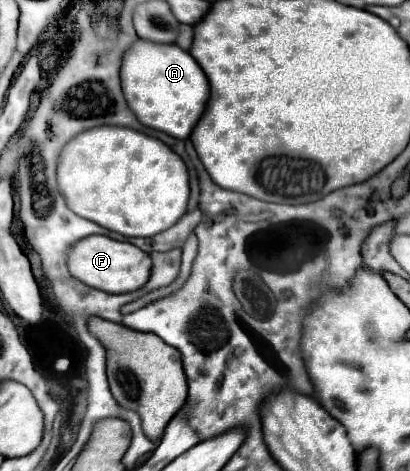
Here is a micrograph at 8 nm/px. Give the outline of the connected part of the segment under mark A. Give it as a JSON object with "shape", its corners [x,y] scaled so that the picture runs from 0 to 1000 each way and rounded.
{"shape":[[[332,85],[302,115],[293,166],[298,195],[312,208],[312,225],[322,225],[332,251],[351,268],[405,280],[434,297],[454,297],[468,285],[478,255],[493,251],[507,225],[512,183],[502,157],[488,149],[478,127],[429,93],[400,98]]]}

